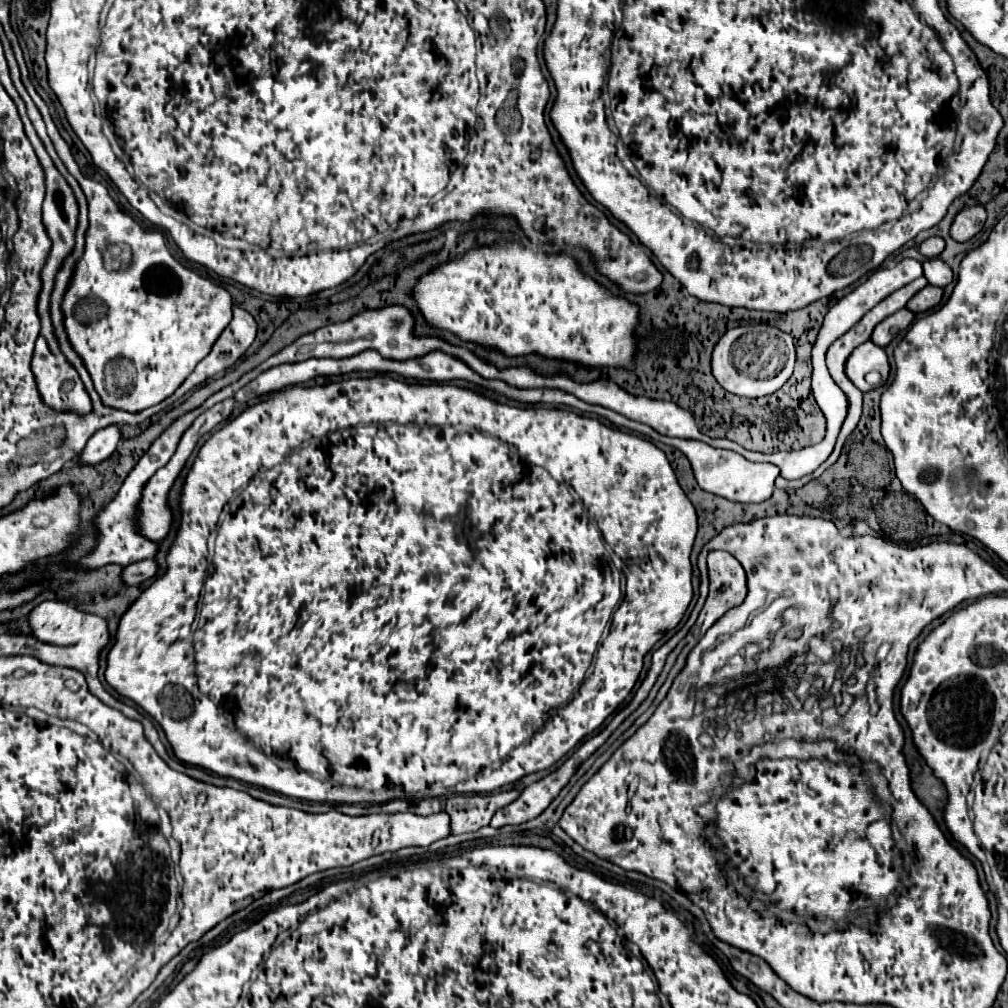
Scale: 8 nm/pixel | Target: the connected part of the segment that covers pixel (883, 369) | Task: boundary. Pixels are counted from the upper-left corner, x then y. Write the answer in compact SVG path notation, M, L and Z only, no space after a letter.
M865 341L859 347L855 347L855 351L849 355L845 367L847 367L845 375L849 377L849 381L863 393L873 389L873 385L869 385L865 381L867 373L879 371L883 377L883 383L887 381L887 375L889 375L889 361L887 361L885 351L871 341Z

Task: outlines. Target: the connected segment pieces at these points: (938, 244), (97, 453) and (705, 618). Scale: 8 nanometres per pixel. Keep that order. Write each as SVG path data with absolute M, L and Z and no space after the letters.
M929 237L929 239L925 239L925 241L921 243L921 249L919 249L919 251L921 251L925 257L933 259L933 257L939 257L939 255L941 255L943 247L945 247L945 241L943 241L941 237Z
M107 427L103 431L97 431L85 445L85 449L79 455L79 463L81 465L97 465L101 461L105 461L117 447L117 443L121 441L121 429L115 427Z
M711 551L707 555L709 569L709 595L705 605L691 627L691 635L695 639L703 637L703 633L719 619L725 611L739 605L747 595L747 581L741 563L725 551Z

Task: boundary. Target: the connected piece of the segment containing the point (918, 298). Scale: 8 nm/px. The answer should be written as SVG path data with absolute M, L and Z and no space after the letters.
M927 285L919 293L915 293L915 297L909 299L907 309L913 311L913 313L925 313L925 311L937 307L939 301L941 301L941 297L943 297L943 289L941 287Z

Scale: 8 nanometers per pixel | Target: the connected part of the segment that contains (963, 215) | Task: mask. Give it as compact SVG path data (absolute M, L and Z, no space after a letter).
M983 205L961 209L951 225L951 237L955 241L969 241L973 235L981 231L985 219L987 219L987 213Z

